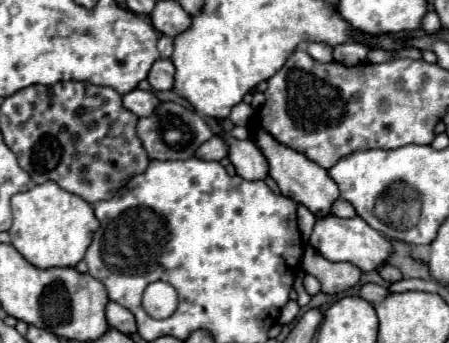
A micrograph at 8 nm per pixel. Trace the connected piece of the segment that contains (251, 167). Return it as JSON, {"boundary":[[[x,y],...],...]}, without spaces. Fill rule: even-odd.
{"boundary":[[[207,119],[207,125],[213,129],[215,135],[223,137],[223,141],[229,147],[229,161],[233,163],[233,167],[237,169],[237,175],[243,179],[263,179],[269,173],[269,165],[263,157],[263,153],[247,139],[247,141],[239,141],[235,139],[229,131],[225,131],[221,127],[221,119]]]}

